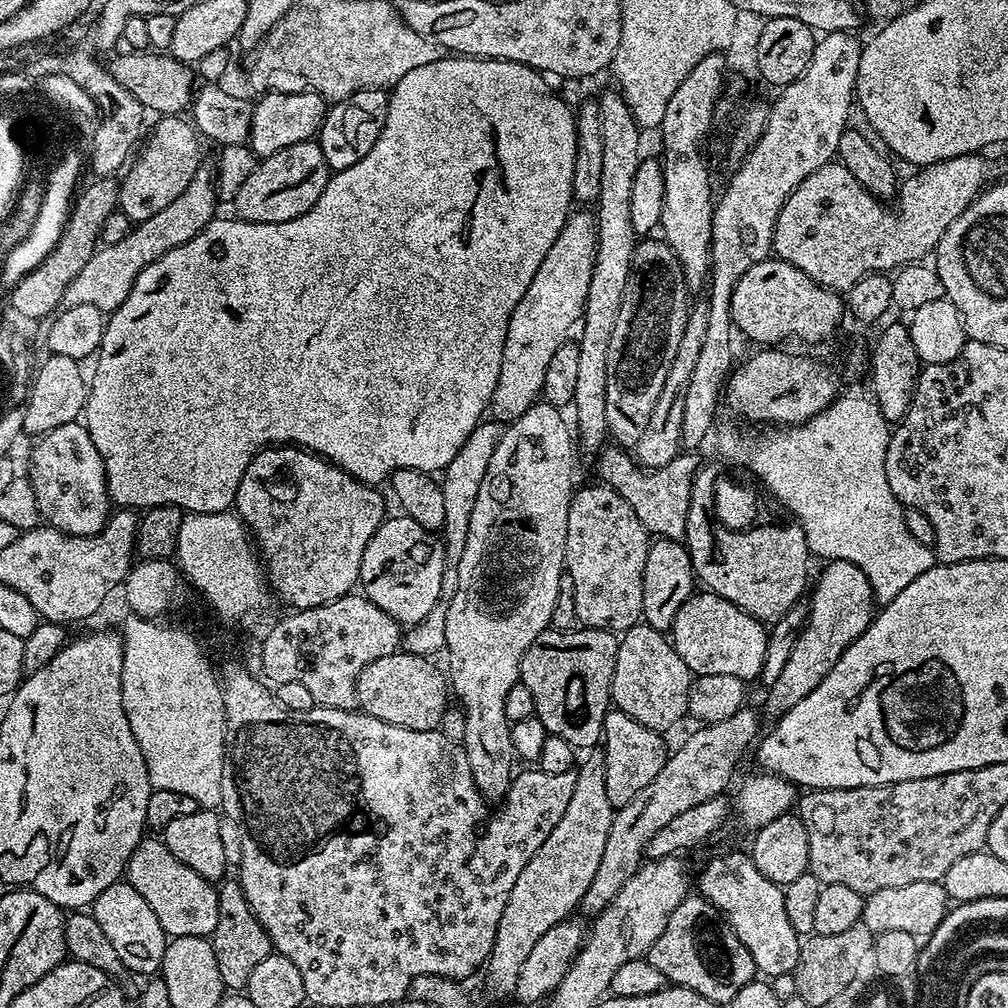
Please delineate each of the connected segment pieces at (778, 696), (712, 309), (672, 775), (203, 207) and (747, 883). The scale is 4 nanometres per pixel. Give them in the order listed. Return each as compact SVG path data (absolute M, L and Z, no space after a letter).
M830 560L823 566L825 568L821 570L820 577L817 580L815 577L810 588L812 600L808 604L808 622L800 632L798 642L794 644L785 669L766 690L764 712L772 720L788 713L810 694L810 690L814 690L814 686L818 686L818 682L822 682L822 678L826 678L826 674L830 674L834 662L838 662L853 640L857 640L867 630L874 615L872 587L858 566L845 560Z
M825 32L817 39L816 45L813 48L813 53L810 57L810 62L806 64L805 70L794 82L781 87L775 94L776 101L771 101L768 109L768 124L764 128L764 133L758 138L756 145L749 150L747 156L739 161L736 173L728 180L728 185L724 188L724 193L719 193L718 199L715 201L712 210L712 266L710 269L710 287L706 292L708 301L708 313L710 319L706 321L706 342L702 346L701 353L698 354L698 366L694 366L694 378L690 378L690 386L686 386L686 411L682 414L682 445L685 449L699 449L699 444L707 438L711 437L712 423L716 420L716 402L721 401L722 391L725 389L726 381L733 371L734 363L732 364L732 336L734 337L734 325L732 322L732 295L734 294L734 286L738 286L738 278L742 274L746 274L746 270L750 270L750 266L758 266L758 262L769 259L773 255L772 239L774 238L774 230L776 223L780 217L782 206L786 206L786 202L790 198L790 194L794 194L794 190L798 190L798 186L802 186L802 182L806 182L806 178L810 178L810 174L814 174L818 170L822 170L822 166L833 163L834 157L838 153L838 138L842 138L845 128L849 127L850 120L848 115L851 114L852 108L854 112L854 93L856 91L856 79L858 78L858 66L860 65L860 49L862 40L859 40L858 35L849 32Z
M745 706L730 714L730 718L722 718L722 722L697 727L697 732L690 733L681 742L680 749L677 752L675 749L669 755L662 770L654 774L654 782L638 790L638 794L634 794L634 798L630 798L626 806L615 809L610 838L606 838L606 850L602 850L602 863L595 871L590 888L581 898L578 907L580 912L599 914L618 894L618 890L622 890L622 886L626 886L626 882L634 878L640 865L645 863L646 842L650 842L650 838L654 838L654 834L658 834L662 826L667 826L677 814L698 806L698 802L706 802L725 791L724 787L731 782L732 771L735 770L740 755L748 747L749 751L761 735L760 718L762 719L760 712L758 714L751 706Z
M201 166L186 190L174 202L163 207L152 218L137 223L132 232L122 238L122 242L97 247L90 262L86 262L86 266L82 266L80 273L74 277L74 282L66 286L63 307L93 304L98 306L98 310L111 314L115 308L122 306L122 302L126 302L126 294L130 294L138 274L142 274L142 270L150 266L150 262L190 242L194 234L198 234L211 220L217 219L216 204L218 205L218 189L215 171L211 167Z
M747 851L728 852L725 856L714 857L700 872L698 892L727 916L728 925L734 934L738 934L742 946L750 950L750 958L754 958L757 973L768 978L787 972L795 973L802 938L786 914L784 889L770 882L770 878L766 878L766 874L754 866Z

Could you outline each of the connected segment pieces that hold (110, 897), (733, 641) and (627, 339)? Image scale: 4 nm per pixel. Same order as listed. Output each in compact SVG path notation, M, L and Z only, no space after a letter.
M126 882L106 886L106 890L102 890L102 894L98 894L96 901L90 905L90 913L98 925L102 926L103 933L111 941L115 953L132 974L141 972L144 978L148 978L159 973L169 937L164 931L162 922L158 922L158 918L154 915L154 910L150 910L146 898L142 898L142 894L134 890L134 886Z
M707 590L693 591L692 597L682 602L682 610L674 618L670 639L676 652L696 676L730 674L745 682L759 677L766 662L768 628L746 610L726 602L718 594Z
M644 238L639 241L632 255L632 273L626 282L626 294L622 294L622 306L618 309L618 319L614 321L614 334L610 338L610 354L606 354L606 422L608 435L621 449L635 449L638 438L642 438L646 426L650 423L650 414L662 394L666 382L666 373L670 371L670 362L678 354L678 342L682 339L682 330L686 326L690 307L690 289L684 281L682 266L663 239Z

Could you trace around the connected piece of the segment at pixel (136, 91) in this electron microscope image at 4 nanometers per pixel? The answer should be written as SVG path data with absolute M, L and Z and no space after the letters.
M125 51L125 56L116 56L107 61L108 73L128 92L133 101L137 100L144 108L155 114L180 114L191 105L194 95L194 72L189 65L175 60L170 54L157 54L155 51Z

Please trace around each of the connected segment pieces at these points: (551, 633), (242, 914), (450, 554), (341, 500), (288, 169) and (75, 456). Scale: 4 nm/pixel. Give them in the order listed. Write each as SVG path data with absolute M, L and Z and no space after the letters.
M583 626L577 627L575 630L545 630L542 634L538 634L538 638L534 638L534 642L530 642L530 646L520 663L520 683L524 684L526 690L530 690L530 695L534 697L534 706L536 707L535 716L542 722L542 726L546 726L548 735L566 738L566 742L570 742L570 746L577 750L583 750L583 748L588 748L584 750L592 750L595 749L592 748L595 744L597 747L601 743L604 735L604 719L610 710L610 701L612 698L612 679L614 678L617 643L617 633L598 630L597 628L585 628Z
M225 879L219 885L218 891L220 893L218 926L210 937L214 958L218 958L218 974L222 974L225 989L244 990L250 982L250 974L264 958L274 952L272 939L266 934L256 915L248 909L239 879Z
M484 420L469 434L462 449L454 459L443 469L441 477L442 498L445 499L446 522L442 529L444 545L442 586L439 588L438 602L434 609L430 610L426 618L416 625L411 625L401 639L401 649L405 652L435 657L445 649L446 613L450 608L450 602L454 600L455 591L458 590L458 567L462 553L466 548L466 536L469 533L470 513L474 508L474 501L478 496L478 489L482 486L482 479L489 469L490 460L493 457L494 447L501 440L504 426L499 421Z
M262 448L250 466L246 466L246 474L238 482L234 508L262 557L267 583L276 587L277 594L286 603L292 604L288 606L296 610L317 608L349 595L359 585L362 554L366 554L370 538L374 538L386 519L380 491L379 487L356 480L306 448Z
M315 139L286 146L273 156L263 157L257 163L254 174L242 182L234 201L235 215L252 224L290 222L306 214L310 206L322 198L322 190L326 190L329 175L326 154L322 154L322 146Z
M80 422L58 426L58 430L50 430L33 444L36 445L32 448L32 465L26 469L26 475L31 480L34 494L38 498L41 521L65 532L67 536L93 536L102 531L110 515L108 483L104 463L98 450L94 450L94 442L90 442L88 429Z

